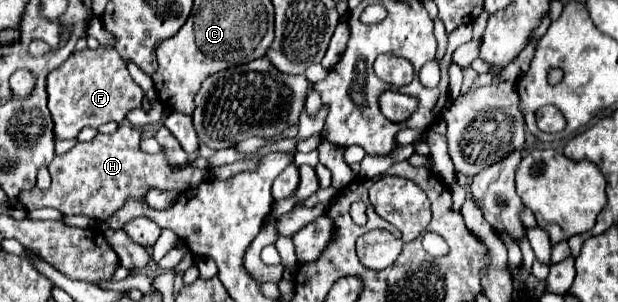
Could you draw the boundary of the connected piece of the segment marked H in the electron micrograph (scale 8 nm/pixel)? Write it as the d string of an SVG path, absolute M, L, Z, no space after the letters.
M123 123L111 135L97 135L89 143L77 143L71 151L51 161L49 189L33 187L29 191L21 191L17 195L17 201L25 209L51 207L61 211L63 215L85 215L93 221L107 221L115 215L115 211L119 211L125 205L127 199L141 199L153 187L161 191L181 193L185 189L197 187L207 179L207 171L201 171L193 165L173 169L171 165L167 165L167 159L163 155L143 153L139 141L139 129L135 129L129 123Z

